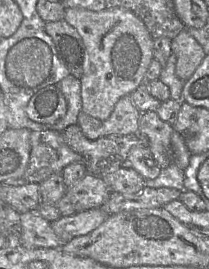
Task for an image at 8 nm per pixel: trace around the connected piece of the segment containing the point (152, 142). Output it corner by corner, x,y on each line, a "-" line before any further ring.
155,111
142,112
138,132
148,138
148,148
160,169
165,169
173,163
171,125
162,121

